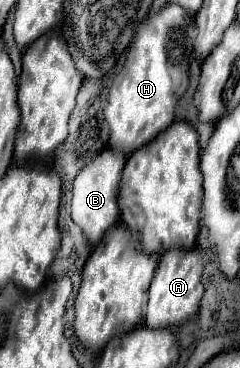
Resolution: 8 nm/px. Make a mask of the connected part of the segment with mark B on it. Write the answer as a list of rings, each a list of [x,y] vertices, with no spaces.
[[[105,149],[101,151],[91,163],[87,163],[73,183],[73,201],[71,201],[71,219],[81,227],[87,243],[93,247],[97,245],[105,231],[117,223],[119,219],[119,207],[117,207],[117,193],[119,193],[119,181],[121,171],[125,167],[125,155],[121,151]]]

